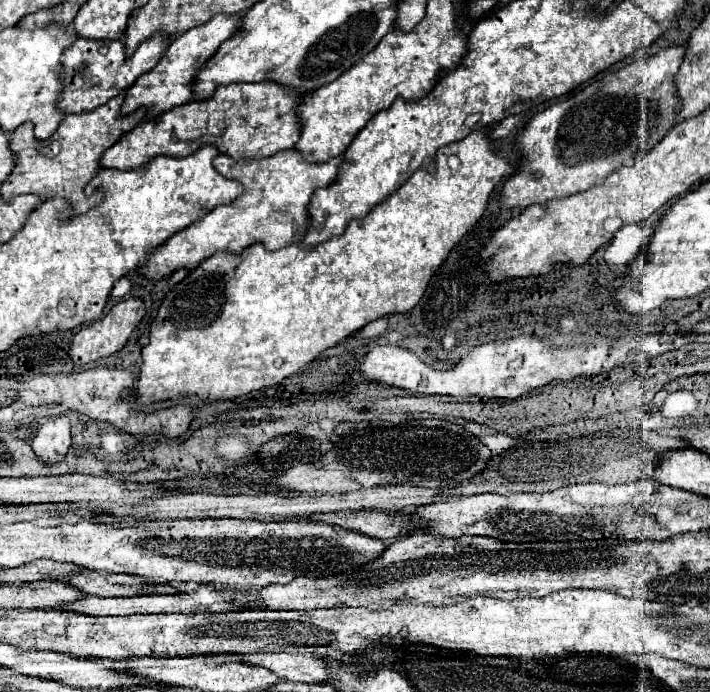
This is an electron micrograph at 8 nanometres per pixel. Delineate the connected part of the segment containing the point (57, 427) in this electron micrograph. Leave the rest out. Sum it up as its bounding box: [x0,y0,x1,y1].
[32,415,70,463]

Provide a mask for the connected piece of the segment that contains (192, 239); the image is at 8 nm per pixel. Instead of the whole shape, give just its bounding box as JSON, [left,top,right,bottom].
[142,149,342,279]

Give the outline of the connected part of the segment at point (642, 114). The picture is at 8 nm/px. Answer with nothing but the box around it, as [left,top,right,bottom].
[500,45,686,209]

